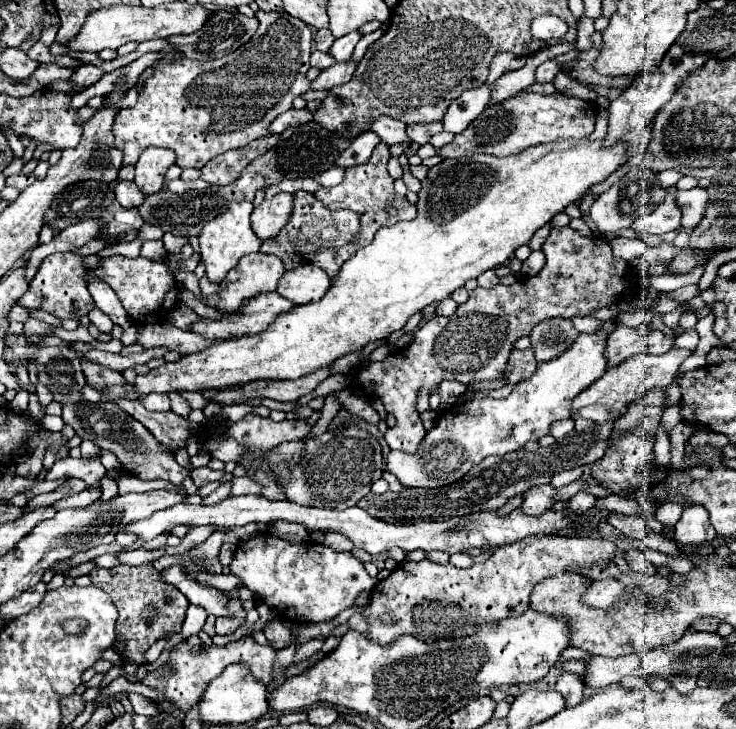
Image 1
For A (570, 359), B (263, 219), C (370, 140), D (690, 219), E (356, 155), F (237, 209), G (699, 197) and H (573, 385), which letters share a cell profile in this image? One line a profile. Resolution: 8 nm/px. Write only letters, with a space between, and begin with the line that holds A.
A H
B
C E
D G
F

